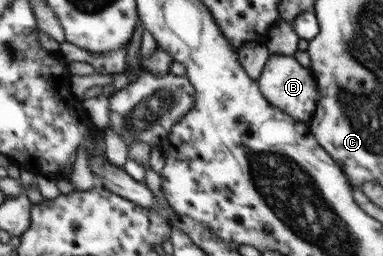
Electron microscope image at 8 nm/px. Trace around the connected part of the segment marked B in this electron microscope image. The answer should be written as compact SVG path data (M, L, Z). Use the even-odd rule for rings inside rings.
M272 54L263 67L261 76L257 80L263 96L279 110L291 118L308 123L318 106L319 98L316 79L311 70L297 62L294 55Z

